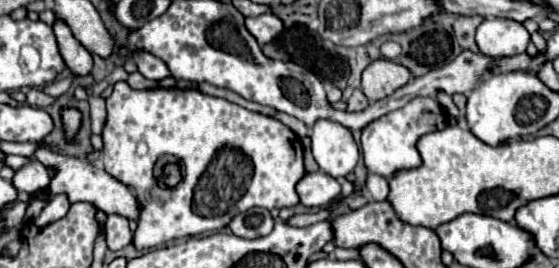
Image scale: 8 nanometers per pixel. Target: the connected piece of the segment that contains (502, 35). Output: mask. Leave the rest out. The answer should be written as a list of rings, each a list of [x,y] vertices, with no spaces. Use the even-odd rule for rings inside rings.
[[[484,18],[476,30],[476,44],[486,56],[514,56],[526,52],[530,42],[528,30],[514,20]]]

